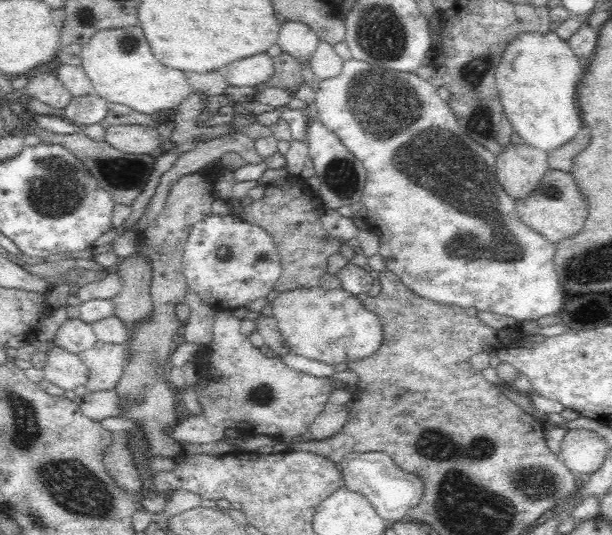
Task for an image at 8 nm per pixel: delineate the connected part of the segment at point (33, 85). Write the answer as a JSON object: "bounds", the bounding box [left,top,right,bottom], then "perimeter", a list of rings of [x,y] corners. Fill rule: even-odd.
{"bounds":[25,68,73,110],"perimeter":[[[55,68],[53,70],[33,70],[33,80],[25,86],[25,92],[29,98],[35,98],[51,108],[57,108],[57,110],[65,110],[65,106],[73,100],[63,84],[57,80],[57,74],[55,74]]]}

